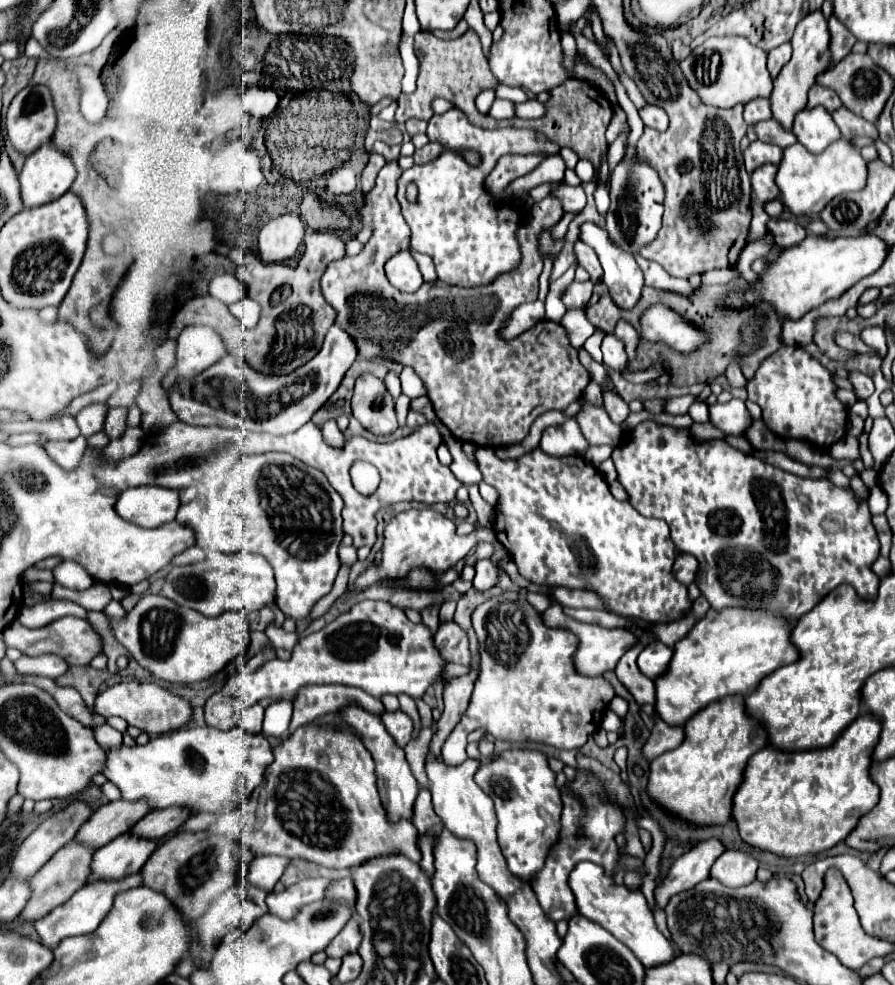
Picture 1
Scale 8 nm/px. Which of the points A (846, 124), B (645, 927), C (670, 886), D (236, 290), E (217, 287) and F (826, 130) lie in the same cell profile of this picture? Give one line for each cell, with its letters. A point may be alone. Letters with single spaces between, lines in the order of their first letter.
A
B
C
D E
F

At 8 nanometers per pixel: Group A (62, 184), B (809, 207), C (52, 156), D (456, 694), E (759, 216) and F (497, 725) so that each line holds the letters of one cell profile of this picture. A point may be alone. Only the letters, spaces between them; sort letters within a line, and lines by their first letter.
A C
B
D
E
F

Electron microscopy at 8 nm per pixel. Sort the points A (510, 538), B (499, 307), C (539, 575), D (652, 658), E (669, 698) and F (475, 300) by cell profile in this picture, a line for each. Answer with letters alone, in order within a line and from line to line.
A C
B F
D
E

